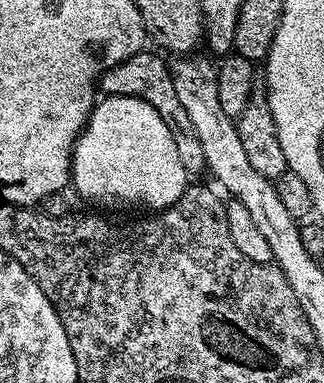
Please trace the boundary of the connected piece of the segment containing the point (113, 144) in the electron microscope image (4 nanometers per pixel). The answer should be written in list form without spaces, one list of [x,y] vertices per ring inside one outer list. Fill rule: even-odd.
[[[105,96],[103,99],[97,100],[96,104],[92,106],[92,113],[88,117],[87,123],[84,124],[84,130],[80,133],[80,138],[76,140],[76,146],[72,149],[72,176],[70,178],[71,188],[76,188],[86,200],[105,201],[108,205],[114,204],[115,201],[125,201],[128,205],[145,205],[148,209],[156,209],[152,211],[163,211],[179,201],[182,194],[184,194],[184,190],[189,188],[190,181],[188,180],[190,180],[190,174],[186,167],[182,165],[174,138],[170,135],[165,120],[162,119],[158,111],[150,107],[150,104],[138,97]]]

